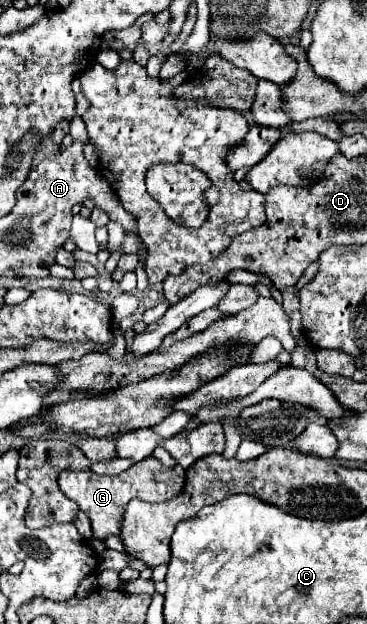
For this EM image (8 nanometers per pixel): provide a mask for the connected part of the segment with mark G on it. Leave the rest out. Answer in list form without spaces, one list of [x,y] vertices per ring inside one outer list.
[[[155,456],[141,460],[139,464],[131,466],[129,470],[121,472],[119,476],[93,476],[93,472],[61,472],[59,488],[61,492],[79,504],[79,508],[89,516],[93,526],[93,536],[103,540],[109,534],[119,534],[119,522],[125,512],[125,506],[131,498],[139,498],[145,502],[165,502],[175,498],[185,484],[185,468],[175,464],[173,468],[163,466]]]

